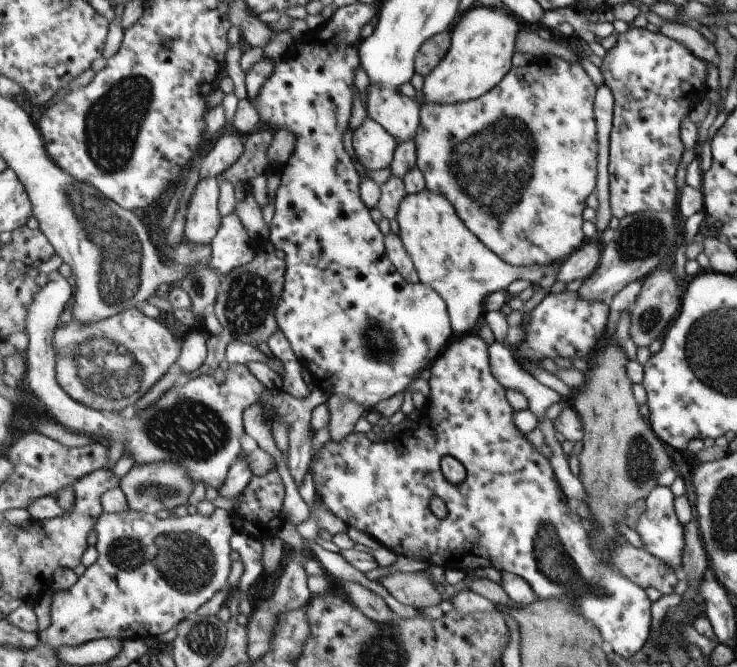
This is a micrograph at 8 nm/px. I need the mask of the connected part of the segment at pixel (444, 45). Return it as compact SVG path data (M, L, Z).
M451 30L445 34L437 33L434 38L427 41L417 53L415 72L422 77L429 76L449 53L451 48Z

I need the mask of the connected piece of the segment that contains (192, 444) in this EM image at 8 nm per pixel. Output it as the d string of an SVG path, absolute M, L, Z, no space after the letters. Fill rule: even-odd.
M57 269L48 276L48 282L35 296L27 314L27 331L30 344L25 352L27 382L33 395L39 400L48 418L69 430L83 432L99 442L123 442L134 464L145 466L151 462L179 462L191 470L195 483L203 482L215 490L223 486L230 468L243 456L241 436L246 432L244 414L268 389L246 364L233 363L225 373L226 379L219 384L212 376L201 375L186 380L163 393L158 400L133 416L130 412L107 414L71 398L59 384L57 375L58 351L55 329L61 314L74 298L73 288Z

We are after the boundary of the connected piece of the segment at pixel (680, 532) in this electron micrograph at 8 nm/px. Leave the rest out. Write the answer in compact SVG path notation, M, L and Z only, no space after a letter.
M659 485L653 489L644 503L645 510L640 514L636 524L636 532L642 540L644 549L653 556L659 556L659 560L671 566L673 570L679 569L679 565L682 564L682 553L685 552L685 529L679 524L675 514L673 490L669 486Z

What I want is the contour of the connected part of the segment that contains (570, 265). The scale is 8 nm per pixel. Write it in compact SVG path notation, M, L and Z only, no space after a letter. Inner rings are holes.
M600 237L597 238L599 242L595 244L587 241L560 264L559 282L569 284L573 280L584 281L595 272L599 266L603 249Z

